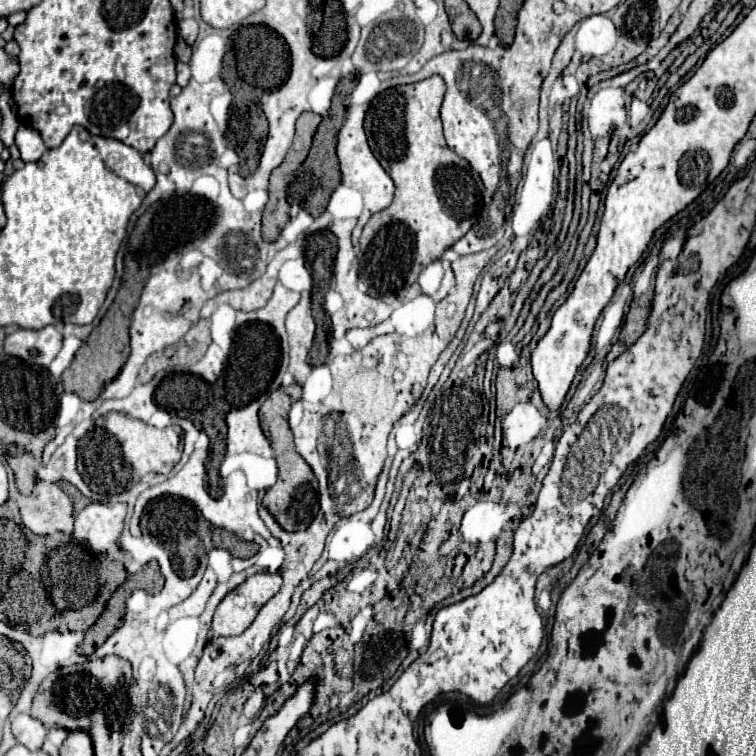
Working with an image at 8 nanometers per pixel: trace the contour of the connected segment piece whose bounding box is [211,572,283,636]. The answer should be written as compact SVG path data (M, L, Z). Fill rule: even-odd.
M259 572L231 590L215 610L211 630L215 636L235 636L245 632L255 620L263 604L267 604L281 588L281 576Z

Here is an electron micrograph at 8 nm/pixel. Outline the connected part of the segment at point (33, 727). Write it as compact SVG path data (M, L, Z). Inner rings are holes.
M31 716L15 718L11 728L13 728L13 734L15 734L17 742L27 746L29 750L39 750L43 746L43 742L45 742L47 728L39 720L35 720Z

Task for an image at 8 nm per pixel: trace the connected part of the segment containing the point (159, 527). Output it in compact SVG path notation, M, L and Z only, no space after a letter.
M159 496L159 498L151 500L147 504L147 508L145 508L145 522L149 526L147 530L171 554L171 566L183 578L193 576L193 572L195 572L195 568L199 564L199 556L213 548L211 546L211 524L205 522L203 514L185 498L179 498L179 496Z

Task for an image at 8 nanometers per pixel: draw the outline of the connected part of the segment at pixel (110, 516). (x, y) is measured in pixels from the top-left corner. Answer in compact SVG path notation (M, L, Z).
M87 504L75 516L73 536L85 540L95 552L105 554L117 544L125 512L125 504Z

